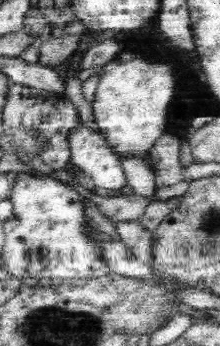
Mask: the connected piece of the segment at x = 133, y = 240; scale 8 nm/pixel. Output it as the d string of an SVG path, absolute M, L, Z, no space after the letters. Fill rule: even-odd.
M140 217L137 221L114 223L114 227L120 242L126 245L131 253L131 261L141 261L149 267L149 261L153 259L152 230L142 224Z

